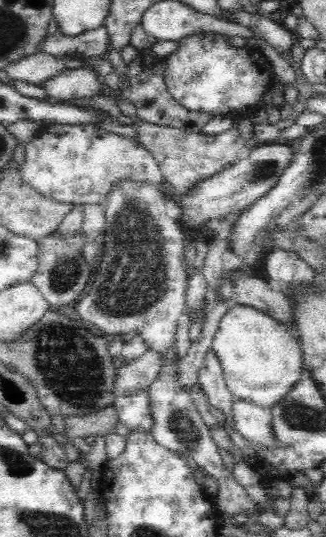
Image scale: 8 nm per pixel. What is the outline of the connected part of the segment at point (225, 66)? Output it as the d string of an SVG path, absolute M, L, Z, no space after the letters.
M194 34L184 37L176 51L165 57L164 83L176 103L188 111L229 118L253 118L253 113L263 108L262 97L270 91L274 78L271 63L253 47L239 48L230 43L229 36L222 34Z

